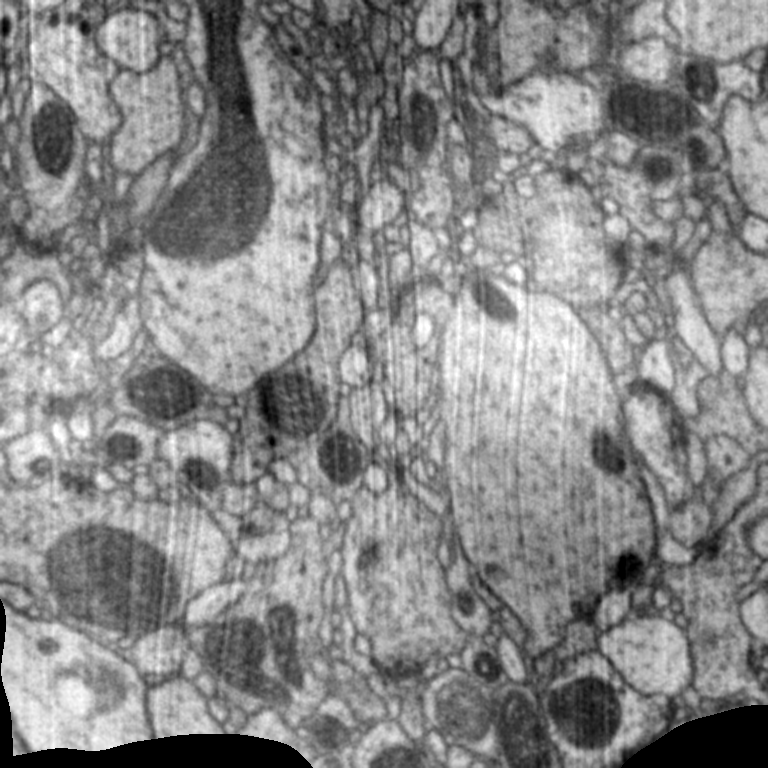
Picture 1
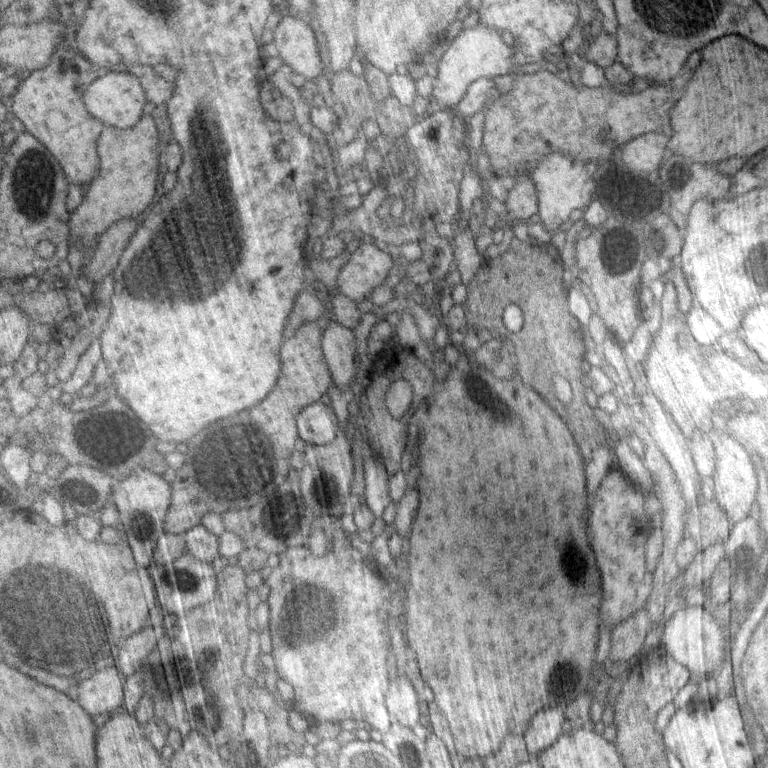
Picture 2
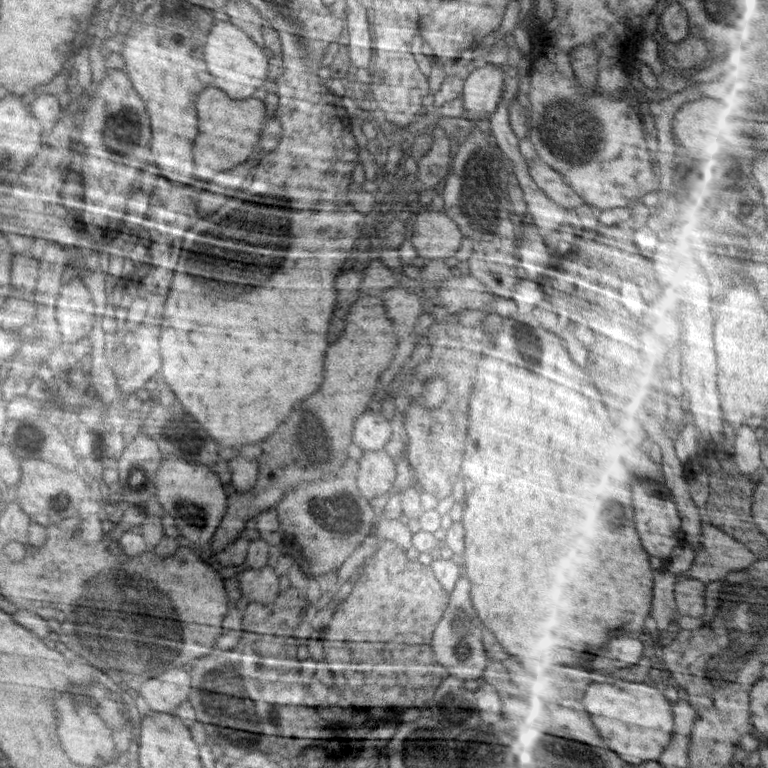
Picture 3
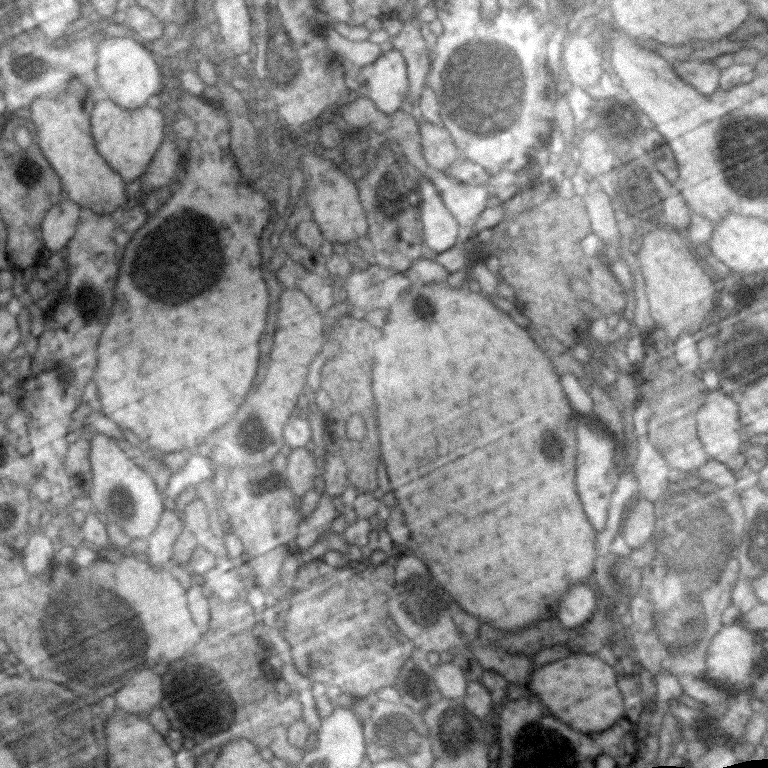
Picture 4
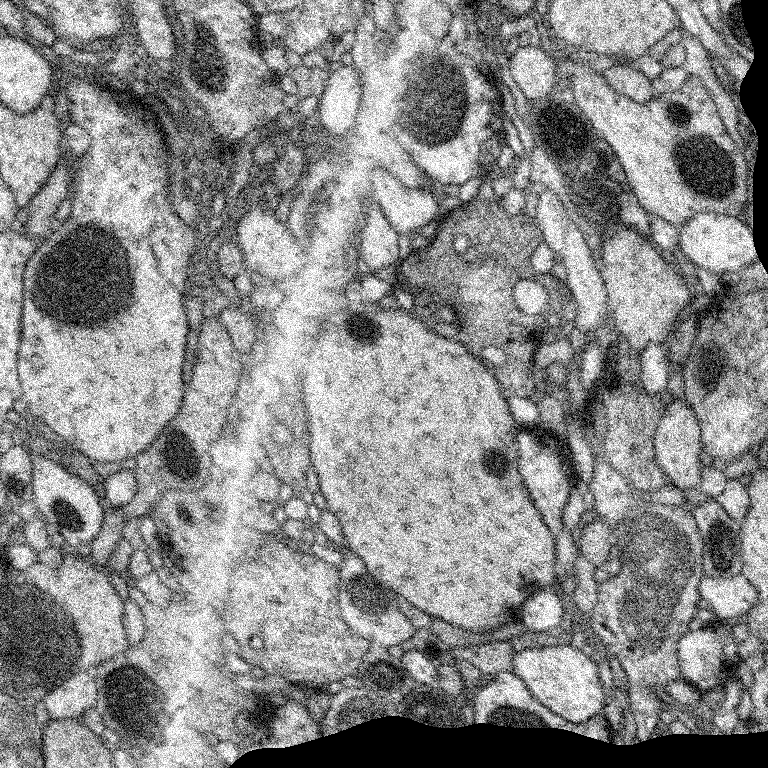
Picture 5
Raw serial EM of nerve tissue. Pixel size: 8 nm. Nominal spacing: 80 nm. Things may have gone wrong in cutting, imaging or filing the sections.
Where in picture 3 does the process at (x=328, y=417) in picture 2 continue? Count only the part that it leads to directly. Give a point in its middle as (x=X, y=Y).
(x=373, y=432)

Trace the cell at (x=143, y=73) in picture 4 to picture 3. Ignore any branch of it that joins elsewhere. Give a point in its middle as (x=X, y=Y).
(x=238, y=63)

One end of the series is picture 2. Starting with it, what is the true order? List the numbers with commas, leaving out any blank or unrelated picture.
2, 1, 3, 5, 4

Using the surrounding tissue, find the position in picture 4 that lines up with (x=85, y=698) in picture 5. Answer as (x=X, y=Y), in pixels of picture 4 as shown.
(x=148, y=695)

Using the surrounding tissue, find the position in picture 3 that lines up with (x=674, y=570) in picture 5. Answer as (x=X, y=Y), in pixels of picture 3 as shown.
(x=760, y=620)

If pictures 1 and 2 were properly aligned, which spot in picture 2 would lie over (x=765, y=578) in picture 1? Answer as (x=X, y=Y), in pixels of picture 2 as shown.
(x=689, y=696)

